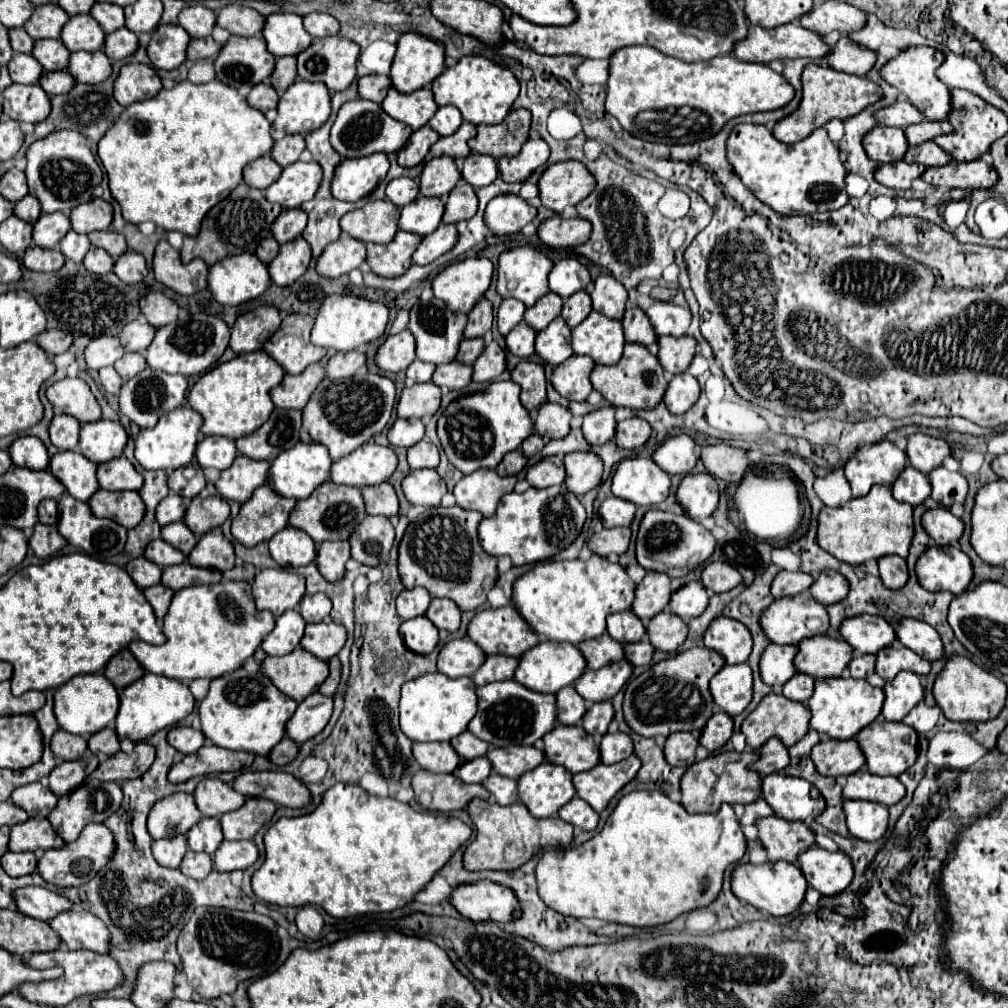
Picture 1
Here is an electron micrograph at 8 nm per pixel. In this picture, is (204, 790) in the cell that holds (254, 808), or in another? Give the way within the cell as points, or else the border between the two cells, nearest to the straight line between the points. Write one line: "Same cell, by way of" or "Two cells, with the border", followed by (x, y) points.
Two cells, with the border (220, 818), (243, 807), (248, 798)

